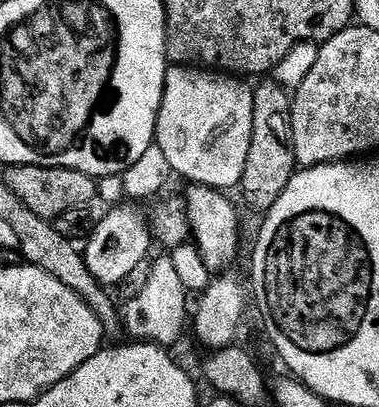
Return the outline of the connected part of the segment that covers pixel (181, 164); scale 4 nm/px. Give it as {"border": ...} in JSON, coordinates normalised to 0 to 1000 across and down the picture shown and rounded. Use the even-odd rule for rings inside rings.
{"border":[[[449,160],[435,174],[435,224],[414,278],[409,354],[430,369],[459,430],[480,428],[491,450],[554,457],[586,472],[633,459],[652,373],[668,332],[668,221],[654,199],[549,167]]]}

